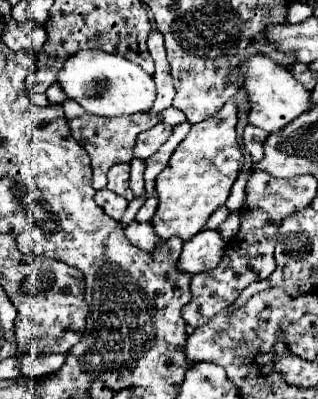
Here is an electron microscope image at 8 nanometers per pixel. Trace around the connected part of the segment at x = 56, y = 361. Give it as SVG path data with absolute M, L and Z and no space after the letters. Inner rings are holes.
M66 353L44 355L44 369L46 369L48 373L52 373L52 371L58 371L58 369L62 367L62 363L64 363L64 357L66 357Z

